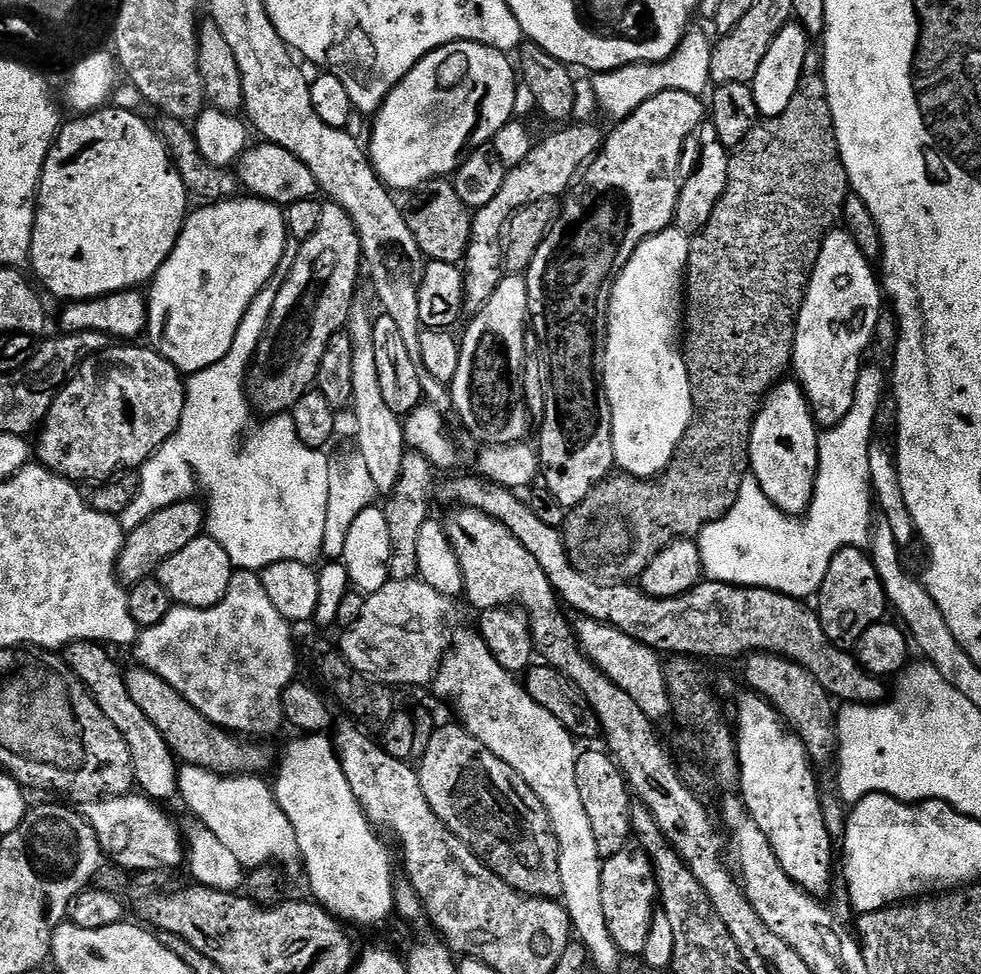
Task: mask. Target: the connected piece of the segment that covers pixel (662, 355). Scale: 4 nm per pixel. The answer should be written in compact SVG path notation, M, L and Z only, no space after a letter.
M674 226L656 232L636 247L630 262L626 262L612 286L602 383L612 415L615 467L630 476L655 478L666 471L694 415L692 387L682 347L689 243L689 236Z

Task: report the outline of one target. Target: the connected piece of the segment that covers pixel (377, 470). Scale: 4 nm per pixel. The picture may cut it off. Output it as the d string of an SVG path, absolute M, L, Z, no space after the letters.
M357 298L352 301L346 330L354 347L354 398L350 409L356 415L356 448L358 457L365 463L367 473L374 478L377 493L391 494L402 474L402 458L406 451L404 442L404 422L394 414L382 399L382 385L378 382L378 366L375 361L374 330L375 317L369 306Z

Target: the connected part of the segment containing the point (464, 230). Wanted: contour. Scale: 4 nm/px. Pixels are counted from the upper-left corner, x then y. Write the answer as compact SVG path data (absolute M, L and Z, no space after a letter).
M448 178L432 180L423 188L413 191L410 199L412 205L406 208L404 217L424 256L431 261L461 263L472 233L472 212L462 198L458 198L455 183Z

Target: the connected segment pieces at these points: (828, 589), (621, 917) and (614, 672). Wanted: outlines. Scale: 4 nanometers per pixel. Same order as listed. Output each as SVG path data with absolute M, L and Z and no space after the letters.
M842 548L834 554L818 593L819 600L818 615L822 630L826 630L826 638L830 638L830 642L843 649L856 645L864 631L881 623L885 619L884 612L889 611L878 570L874 570L871 555L864 548Z
M629 846L618 850L618 854L607 857L603 861L602 870L602 914L606 916L606 926L610 928L610 938L620 947L625 957L642 957L649 937L652 916L658 911L658 889L656 886L656 872L652 869L652 861L646 853L636 846Z
M577 619L574 631L580 647L584 649L584 655L626 694L630 694L630 698L634 698L634 702L642 706L642 710L653 722L660 722L670 712L668 680L664 676L665 665L653 648L630 638L630 634L622 634L622 630L597 620Z

